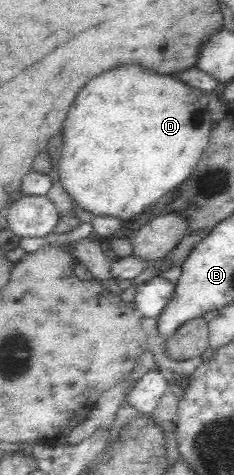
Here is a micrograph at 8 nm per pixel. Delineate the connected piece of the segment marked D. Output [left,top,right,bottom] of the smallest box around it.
[57,63,215,220]

